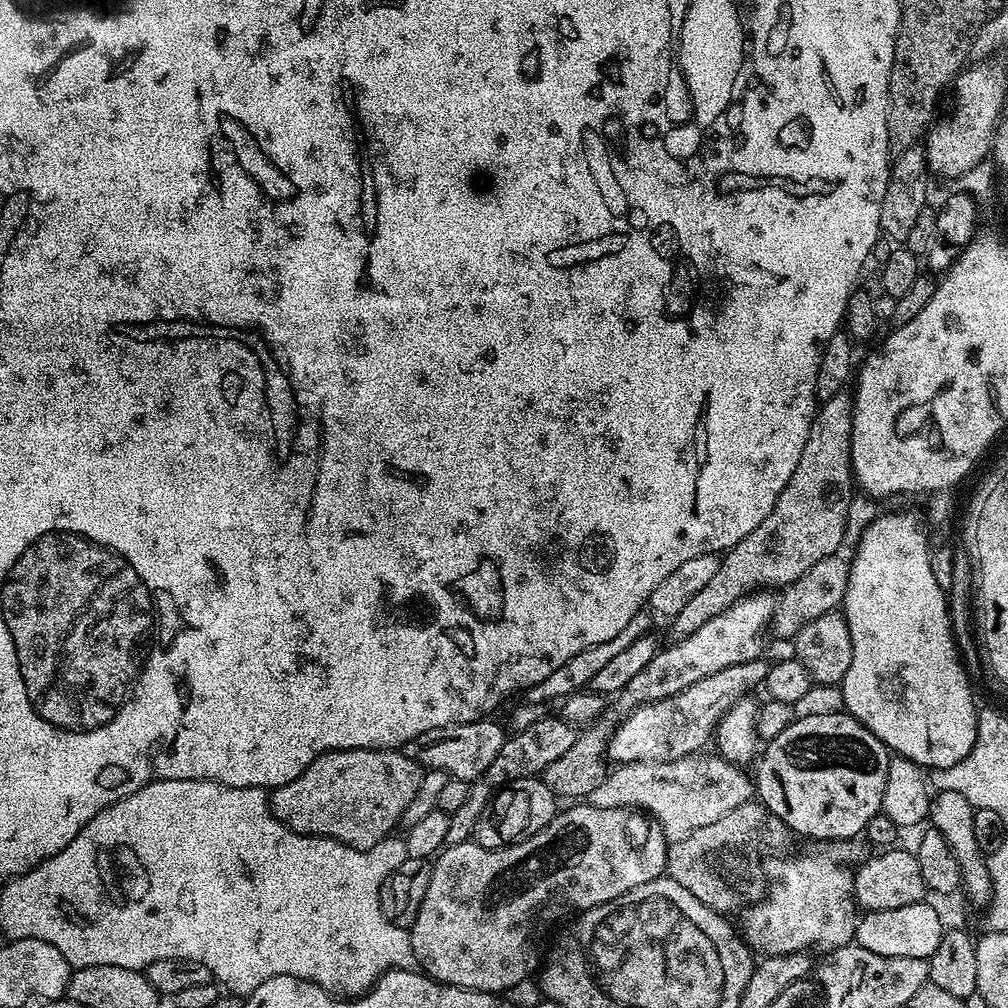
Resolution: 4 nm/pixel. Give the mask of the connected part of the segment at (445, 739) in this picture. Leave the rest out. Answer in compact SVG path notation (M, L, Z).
M485 718L465 724L442 726L438 730L426 730L426 734L410 738L402 751L406 758L419 764L421 769L444 771L451 779L475 782L487 773L490 762L498 758L498 750L502 750L505 739L505 725L495 724L492 718Z

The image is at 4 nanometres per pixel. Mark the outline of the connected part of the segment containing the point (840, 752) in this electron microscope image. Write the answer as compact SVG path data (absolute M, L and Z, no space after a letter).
M843 710L834 714L814 714L814 718L793 719L792 724L786 726L786 730L782 730L782 734L778 734L778 738L769 740L763 745L762 755L755 765L757 768L756 772L754 771L754 792L759 803L763 804L772 815L777 816L789 833L797 832L800 836L809 836L810 839L816 840L812 842L852 840L863 833L866 822L870 822L870 818L874 818L874 814L881 812L889 759L890 753L885 744L873 732L866 730L866 726L859 724L854 716L848 715Z

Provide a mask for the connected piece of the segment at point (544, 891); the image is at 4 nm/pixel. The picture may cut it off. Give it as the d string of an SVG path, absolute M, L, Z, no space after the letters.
M576 802L573 808L568 808L565 810L557 811L557 814L552 821L550 821L545 828L542 830L538 830L538 834L534 834L533 836L528 837L526 840L521 840L519 844L509 844L506 848L484 848L482 845L469 842L467 844L449 844L447 847L443 849L435 857L434 863L432 864L432 873L430 874L430 886L426 886L426 898L422 898L422 906L418 910L418 914L414 918L414 922L412 923L410 929L410 935L412 938L412 949L414 950L414 954L416 955L417 965L427 975L437 979L441 984L453 984L454 986L458 986L459 988L469 988L470 990L474 990L475 992L494 992L497 994L504 994L511 990L515 984L518 982L522 982L523 980L529 979L533 975L532 971L539 969L542 964L542 952L540 956L540 939L544 936L544 931L547 930L548 927L551 926L552 920L560 920L563 916L571 917L573 914L579 914L585 912L586 910L590 910L591 908L597 908L598 906L602 906L606 902L610 902L614 898L618 898L622 894L626 894L630 890L634 890L634 886L642 886L646 882L650 882L651 880L656 880L659 876L665 875L666 869L668 867L668 845L669 841L664 839L664 831L660 829L659 824L655 822L650 822L649 817L644 814L629 814L625 809L622 808L599 808L598 806L594 806L590 802Z

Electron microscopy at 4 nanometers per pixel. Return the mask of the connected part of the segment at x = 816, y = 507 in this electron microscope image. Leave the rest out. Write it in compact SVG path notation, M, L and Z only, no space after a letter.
M845 390L821 403L821 406L817 409L815 419L812 420L810 434L806 438L806 446L802 446L802 458L798 458L798 466L794 470L794 474L790 474L790 482L786 482L782 494L778 494L778 502L774 502L774 510L770 510L770 514L766 514L766 518L762 518L762 522L758 522L758 526L754 530L750 530L750 534L746 534L746 538L742 538L733 548L723 553L718 566L718 574L714 574L713 580L698 594L694 594L694 598L690 598L690 602L686 602L686 606L682 606L682 610L678 610L678 614L671 621L673 637L676 640L684 640L690 634L694 634L694 630L698 630L703 623L710 622L710 618L716 618L718 614L730 610L734 606L734 602L738 602L748 593L757 590L783 590L798 578L802 578L802 574L806 574L806 570L810 570L810 566L822 562L822 558L837 555L841 551L840 547L844 544L844 535L848 532L848 511L852 508L852 488L854 489L854 477L852 475L852 396L849 391Z

